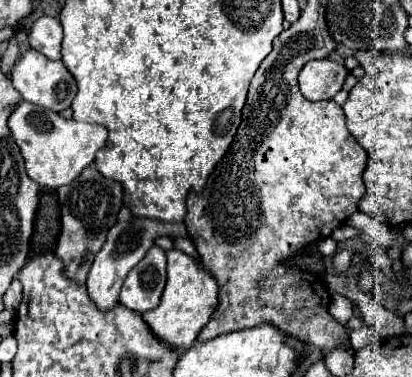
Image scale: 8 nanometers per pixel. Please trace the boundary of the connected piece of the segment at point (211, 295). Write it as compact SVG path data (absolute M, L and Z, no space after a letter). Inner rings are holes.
M179 249L167 251L167 285L161 297L161 303L145 315L153 333L169 343L177 351L185 351L197 339L199 331L209 323L215 307L217 307L217 281L213 273L203 265L201 259L195 259Z

